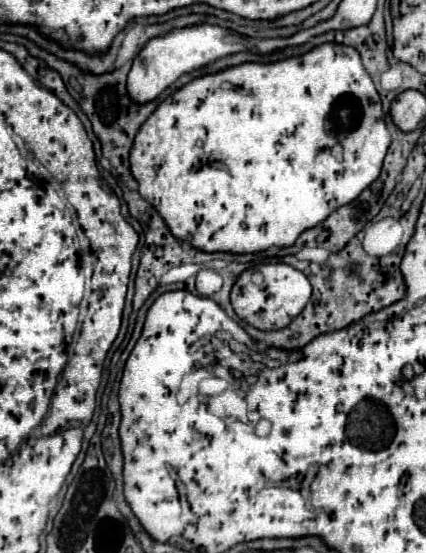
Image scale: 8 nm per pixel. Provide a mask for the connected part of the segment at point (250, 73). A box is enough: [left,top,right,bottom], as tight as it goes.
[130,43,390,253]

